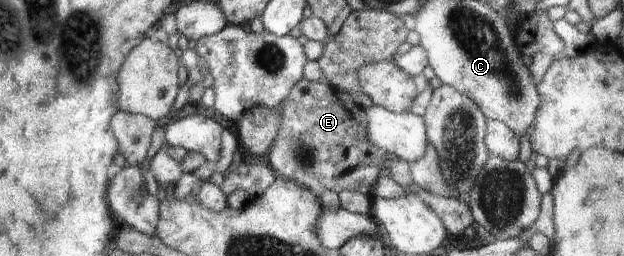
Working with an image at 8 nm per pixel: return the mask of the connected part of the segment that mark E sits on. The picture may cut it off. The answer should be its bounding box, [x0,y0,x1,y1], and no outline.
[268,78,389,199]

